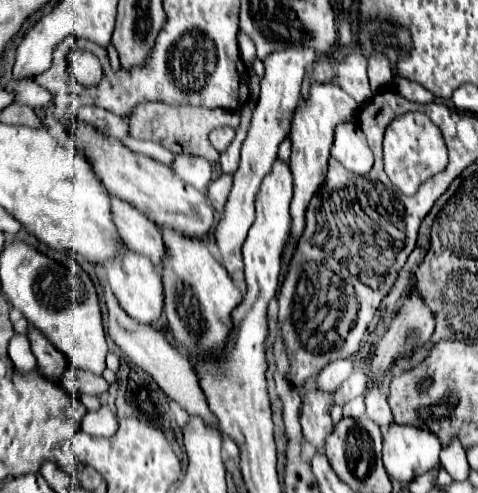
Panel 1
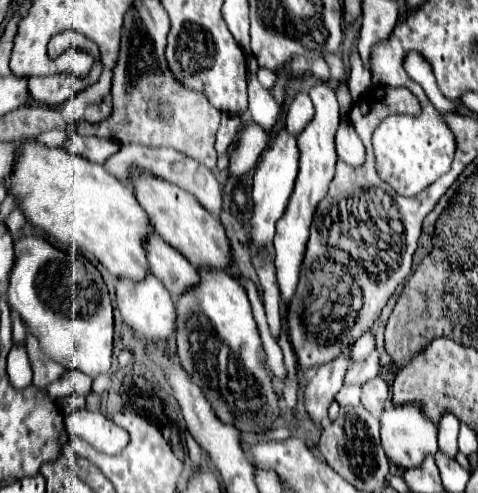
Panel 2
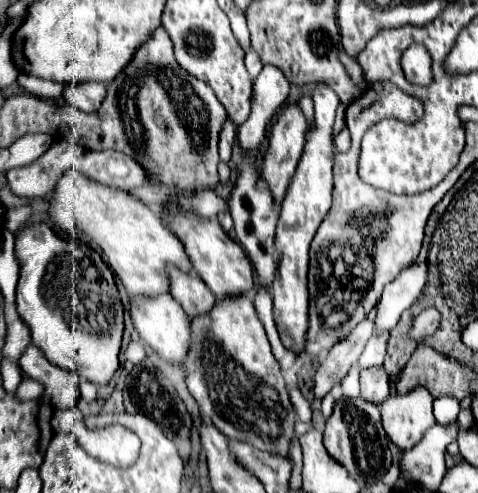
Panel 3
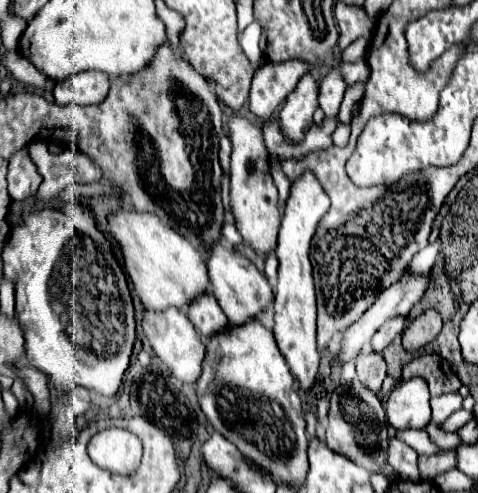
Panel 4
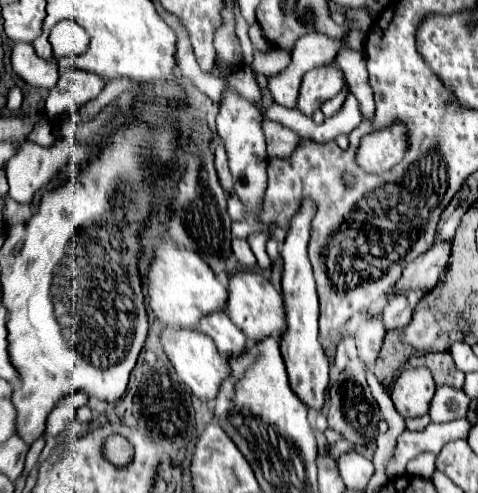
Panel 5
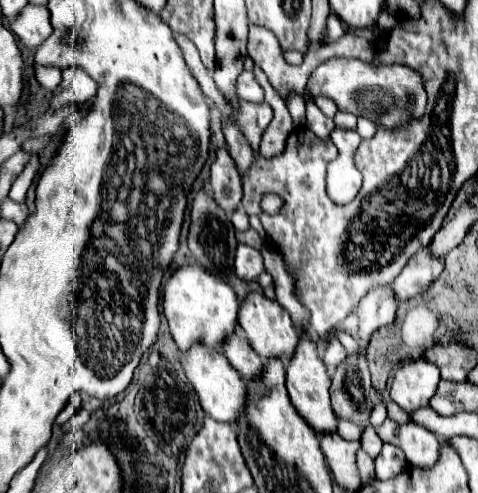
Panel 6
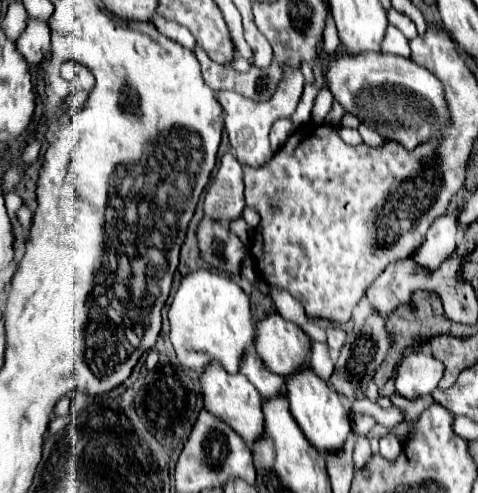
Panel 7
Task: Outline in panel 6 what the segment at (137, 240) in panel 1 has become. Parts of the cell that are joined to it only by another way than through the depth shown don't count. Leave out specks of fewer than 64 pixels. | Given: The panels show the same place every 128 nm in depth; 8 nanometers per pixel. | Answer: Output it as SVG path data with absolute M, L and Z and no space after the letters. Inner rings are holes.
M234 332L232 336L224 338L222 344L222 352L228 358L228 362L248 380L254 378L262 372L262 358L252 350L252 346L248 344L246 336L242 336L240 332Z

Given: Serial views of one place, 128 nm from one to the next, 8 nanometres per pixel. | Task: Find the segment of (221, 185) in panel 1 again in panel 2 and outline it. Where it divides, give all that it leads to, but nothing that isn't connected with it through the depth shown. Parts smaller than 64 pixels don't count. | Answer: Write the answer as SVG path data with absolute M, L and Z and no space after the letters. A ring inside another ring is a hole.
M258 124L248 126L240 134L240 146L230 156L228 176L242 176L250 172L258 164L266 146L268 146L268 134L264 132L264 128L260 128Z

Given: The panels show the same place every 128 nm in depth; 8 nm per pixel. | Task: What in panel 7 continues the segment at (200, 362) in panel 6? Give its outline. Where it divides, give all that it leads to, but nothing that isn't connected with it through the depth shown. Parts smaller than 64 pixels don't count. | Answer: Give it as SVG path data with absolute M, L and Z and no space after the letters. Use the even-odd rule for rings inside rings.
M210 364L200 376L200 386L204 394L204 408L208 408L208 412L214 412L214 416L220 416L220 420L234 428L234 432L240 434L246 444L252 444L260 436L264 428L262 396L256 392L256 388L248 382L244 374L238 372L236 376L228 376L228 372L220 368L220 364Z

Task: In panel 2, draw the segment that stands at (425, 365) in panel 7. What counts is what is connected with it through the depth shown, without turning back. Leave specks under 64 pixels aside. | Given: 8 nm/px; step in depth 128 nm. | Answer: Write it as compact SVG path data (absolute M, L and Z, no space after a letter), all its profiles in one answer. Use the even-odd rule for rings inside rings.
M386 404L386 410L380 418L380 430L382 430L382 444L388 460L396 464L400 470L404 468L418 468L424 462L424 456L438 452L438 430L430 420L422 416L422 410L418 404L404 404L394 406Z

